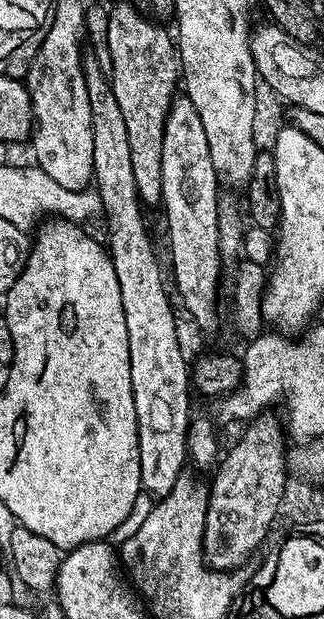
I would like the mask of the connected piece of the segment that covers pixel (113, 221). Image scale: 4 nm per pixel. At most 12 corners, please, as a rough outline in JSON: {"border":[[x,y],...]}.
{"border":[[83,59],[142,490],[185,473],[190,362],[111,81]]}

